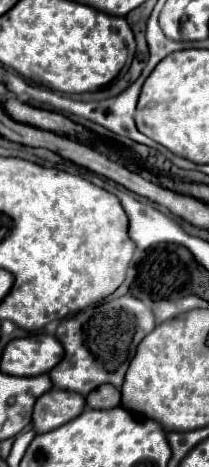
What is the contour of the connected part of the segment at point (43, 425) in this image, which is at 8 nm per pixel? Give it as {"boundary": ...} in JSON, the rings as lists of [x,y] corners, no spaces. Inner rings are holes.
{"boundary":[[[51,389],[39,401],[35,403],[33,409],[33,427],[37,433],[47,433],[53,431],[77,415],[83,413],[87,401],[85,395],[79,395],[75,391],[61,391],[61,389]]]}

